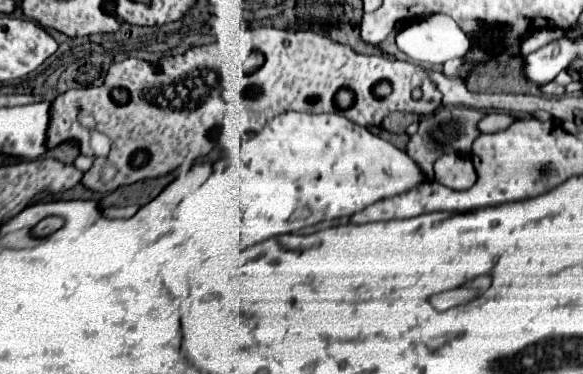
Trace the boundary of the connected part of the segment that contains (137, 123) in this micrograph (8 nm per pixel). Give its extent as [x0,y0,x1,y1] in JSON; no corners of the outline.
[47,46,229,194]

